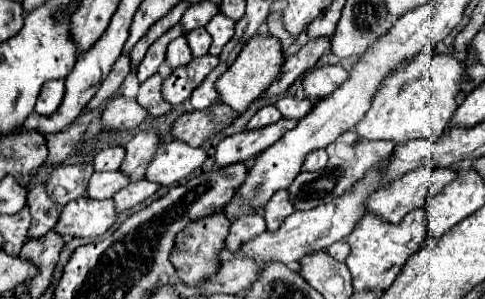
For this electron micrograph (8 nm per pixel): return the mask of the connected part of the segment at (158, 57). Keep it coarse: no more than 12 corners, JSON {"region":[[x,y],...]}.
{"region":[[173,26],[147,50],[139,64],[137,78],[145,82],[165,60],[171,40],[181,36],[181,26]]}

